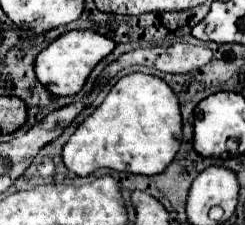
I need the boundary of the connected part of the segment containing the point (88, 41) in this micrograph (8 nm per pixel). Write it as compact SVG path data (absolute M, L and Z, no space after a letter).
M70 31L56 41L52 41L44 51L38 53L34 61L34 71L38 81L54 95L76 95L94 65L104 59L108 53L112 53L114 41L108 37L102 37L94 31Z

